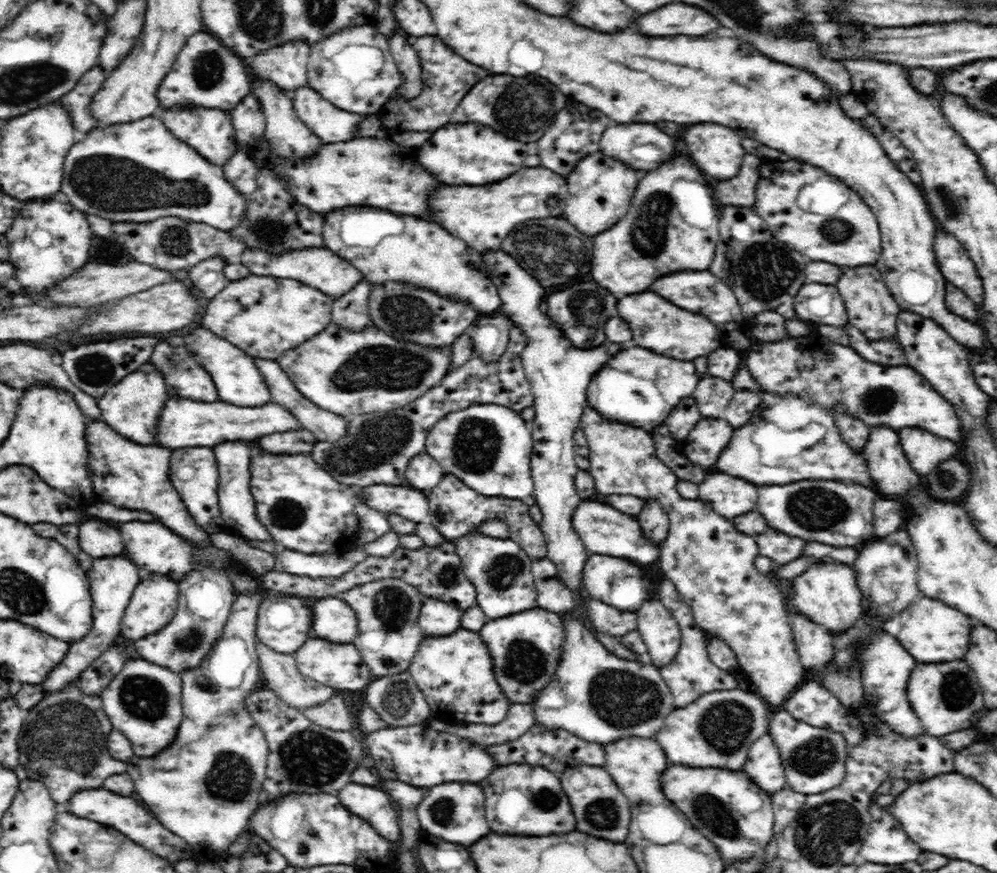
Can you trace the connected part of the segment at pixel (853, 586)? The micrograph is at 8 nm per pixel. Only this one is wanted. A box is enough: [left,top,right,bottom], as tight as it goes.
[783,562,862,632]

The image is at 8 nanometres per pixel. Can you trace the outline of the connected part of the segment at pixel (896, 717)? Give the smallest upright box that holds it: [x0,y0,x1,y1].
[858,632,925,740]

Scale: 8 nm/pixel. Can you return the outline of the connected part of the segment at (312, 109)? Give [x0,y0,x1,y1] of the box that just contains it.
[292,88,366,144]

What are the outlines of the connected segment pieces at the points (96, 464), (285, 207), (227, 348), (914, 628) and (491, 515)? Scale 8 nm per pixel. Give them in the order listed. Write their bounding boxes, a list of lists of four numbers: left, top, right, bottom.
[[88,420,209,547],[229,169,325,252],[188,328,270,408],[896,596,970,662],[424,474,546,560]]

